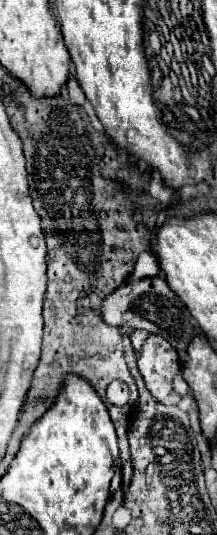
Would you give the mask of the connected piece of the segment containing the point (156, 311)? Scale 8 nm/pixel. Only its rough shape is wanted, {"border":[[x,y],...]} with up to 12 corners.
{"border":[[164,277],[128,281],[104,297],[112,327],[172,341],[186,359],[192,319]]}

